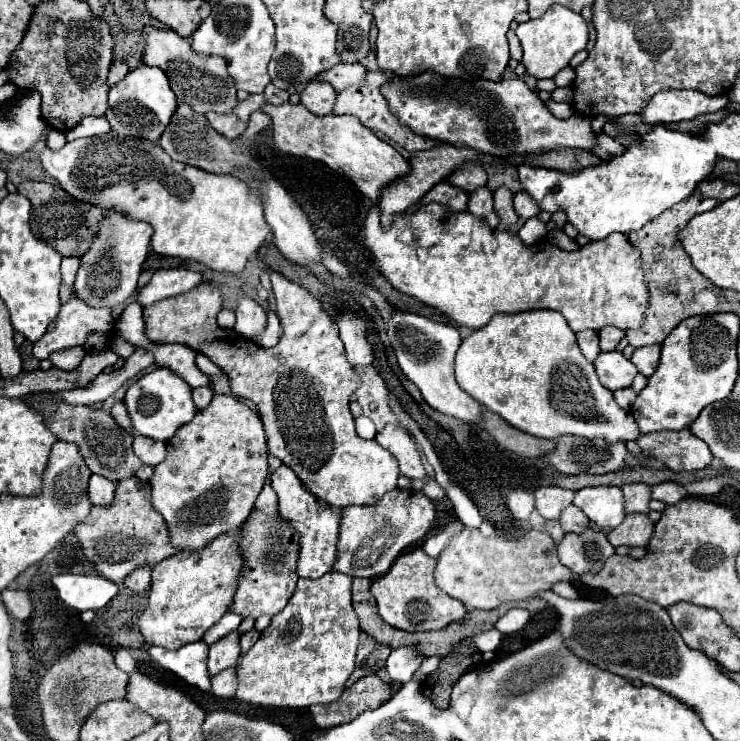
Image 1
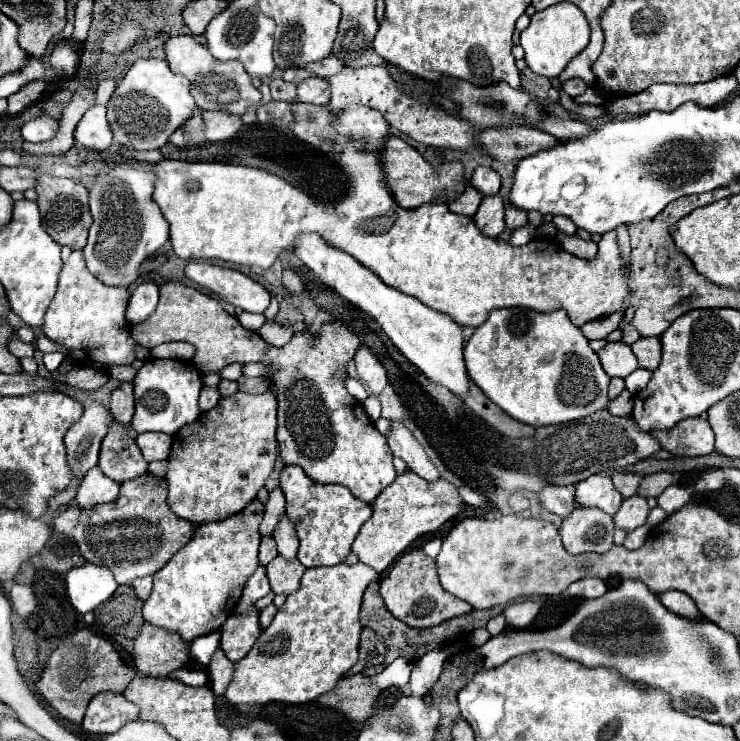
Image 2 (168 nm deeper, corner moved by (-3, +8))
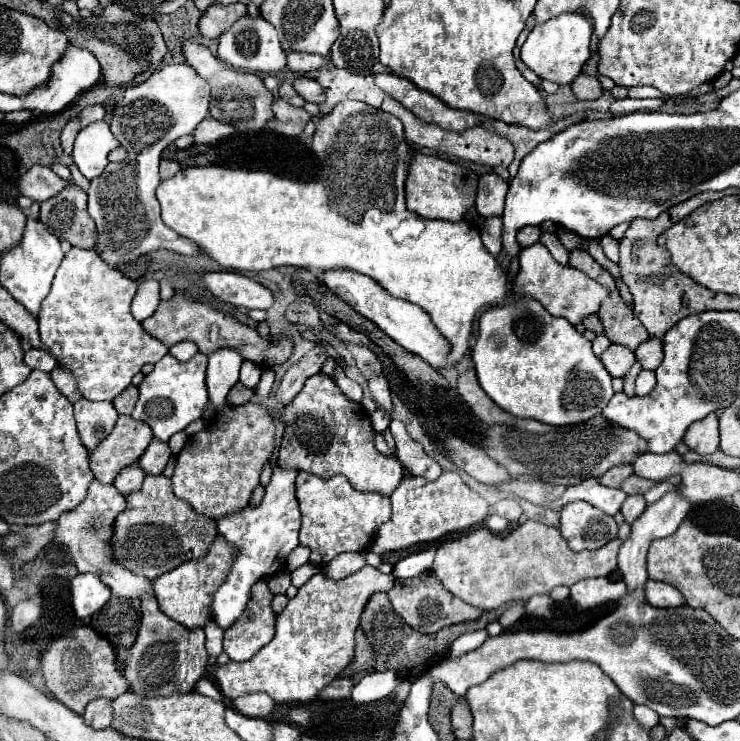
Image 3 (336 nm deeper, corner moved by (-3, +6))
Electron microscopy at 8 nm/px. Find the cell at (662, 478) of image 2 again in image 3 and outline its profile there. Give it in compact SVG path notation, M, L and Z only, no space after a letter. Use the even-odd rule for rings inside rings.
M631 475L631 477L627 477L627 479L623 481L621 489L623 489L627 495L645 495L653 485L657 485L657 481Z

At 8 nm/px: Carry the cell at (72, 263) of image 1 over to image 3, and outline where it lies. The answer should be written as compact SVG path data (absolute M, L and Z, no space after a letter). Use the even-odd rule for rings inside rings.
M73 247L65 255L51 293L41 305L41 343L62 368L75 375L79 391L89 401L113 401L131 385L133 375L145 363L157 363L167 355L167 347L149 337L141 329L141 323L133 319L129 305L135 291L135 281L107 267L93 249Z

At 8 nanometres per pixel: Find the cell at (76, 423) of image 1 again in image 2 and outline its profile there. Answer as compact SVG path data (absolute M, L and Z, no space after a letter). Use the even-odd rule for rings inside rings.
M113 423L103 439L99 453L99 469L117 483L135 479L147 473L147 461L143 459L135 441L127 435L125 425Z

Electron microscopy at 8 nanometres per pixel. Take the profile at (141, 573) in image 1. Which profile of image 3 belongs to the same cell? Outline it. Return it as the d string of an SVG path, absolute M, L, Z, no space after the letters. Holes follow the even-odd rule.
M151 593L141 595L141 627L135 645L129 649L125 665L125 677L131 683L131 691L143 697L159 697L175 691L189 693L197 679L203 677L207 667L205 633L203 629L185 629L181 623L169 619L159 611L157 599Z

